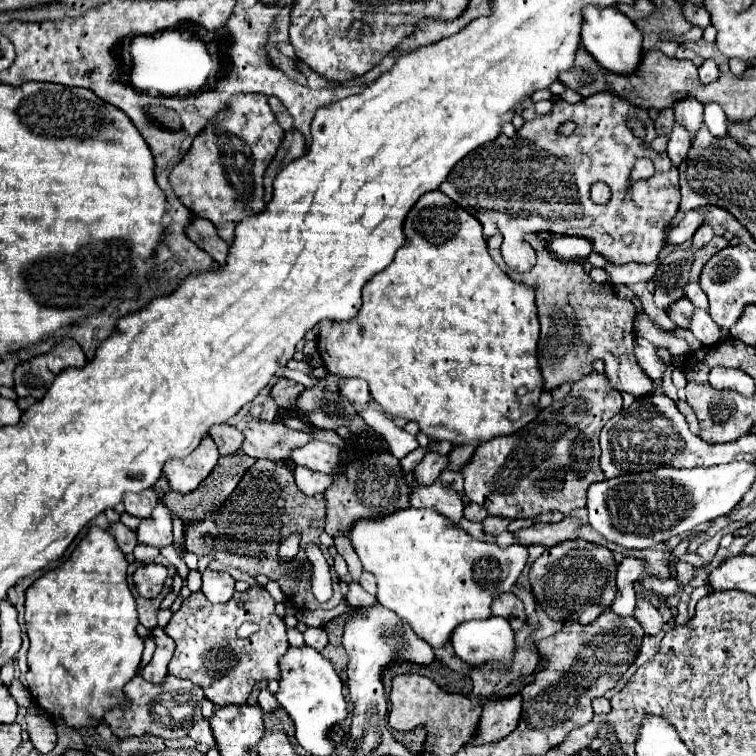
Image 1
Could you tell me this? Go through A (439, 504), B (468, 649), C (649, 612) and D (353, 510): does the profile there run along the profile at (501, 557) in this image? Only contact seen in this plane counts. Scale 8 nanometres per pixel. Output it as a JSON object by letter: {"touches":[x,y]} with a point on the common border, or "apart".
{"A":{"touches":[436,512]},"B":{"touches":[465,622]},"C":"apart","D":{"touches":[376,518]}}

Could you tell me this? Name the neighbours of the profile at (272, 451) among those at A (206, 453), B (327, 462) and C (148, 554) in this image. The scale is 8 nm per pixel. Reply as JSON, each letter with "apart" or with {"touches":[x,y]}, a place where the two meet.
{"A":"apart","B":{"touches":[298,447]},"C":"apart"}

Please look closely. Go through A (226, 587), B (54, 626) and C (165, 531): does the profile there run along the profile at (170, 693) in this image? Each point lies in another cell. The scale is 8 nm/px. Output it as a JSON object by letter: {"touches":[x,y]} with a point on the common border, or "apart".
{"A":"apart","B":{"touches":[126,698]},"C":"apart"}

